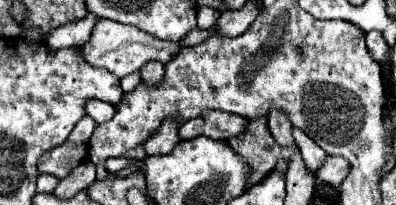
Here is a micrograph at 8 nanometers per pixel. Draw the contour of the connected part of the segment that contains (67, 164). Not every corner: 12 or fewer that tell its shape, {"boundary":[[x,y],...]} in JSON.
{"boundary":[[82,118],[68,140],[44,152],[38,172],[66,178],[88,160],[96,128]]}

